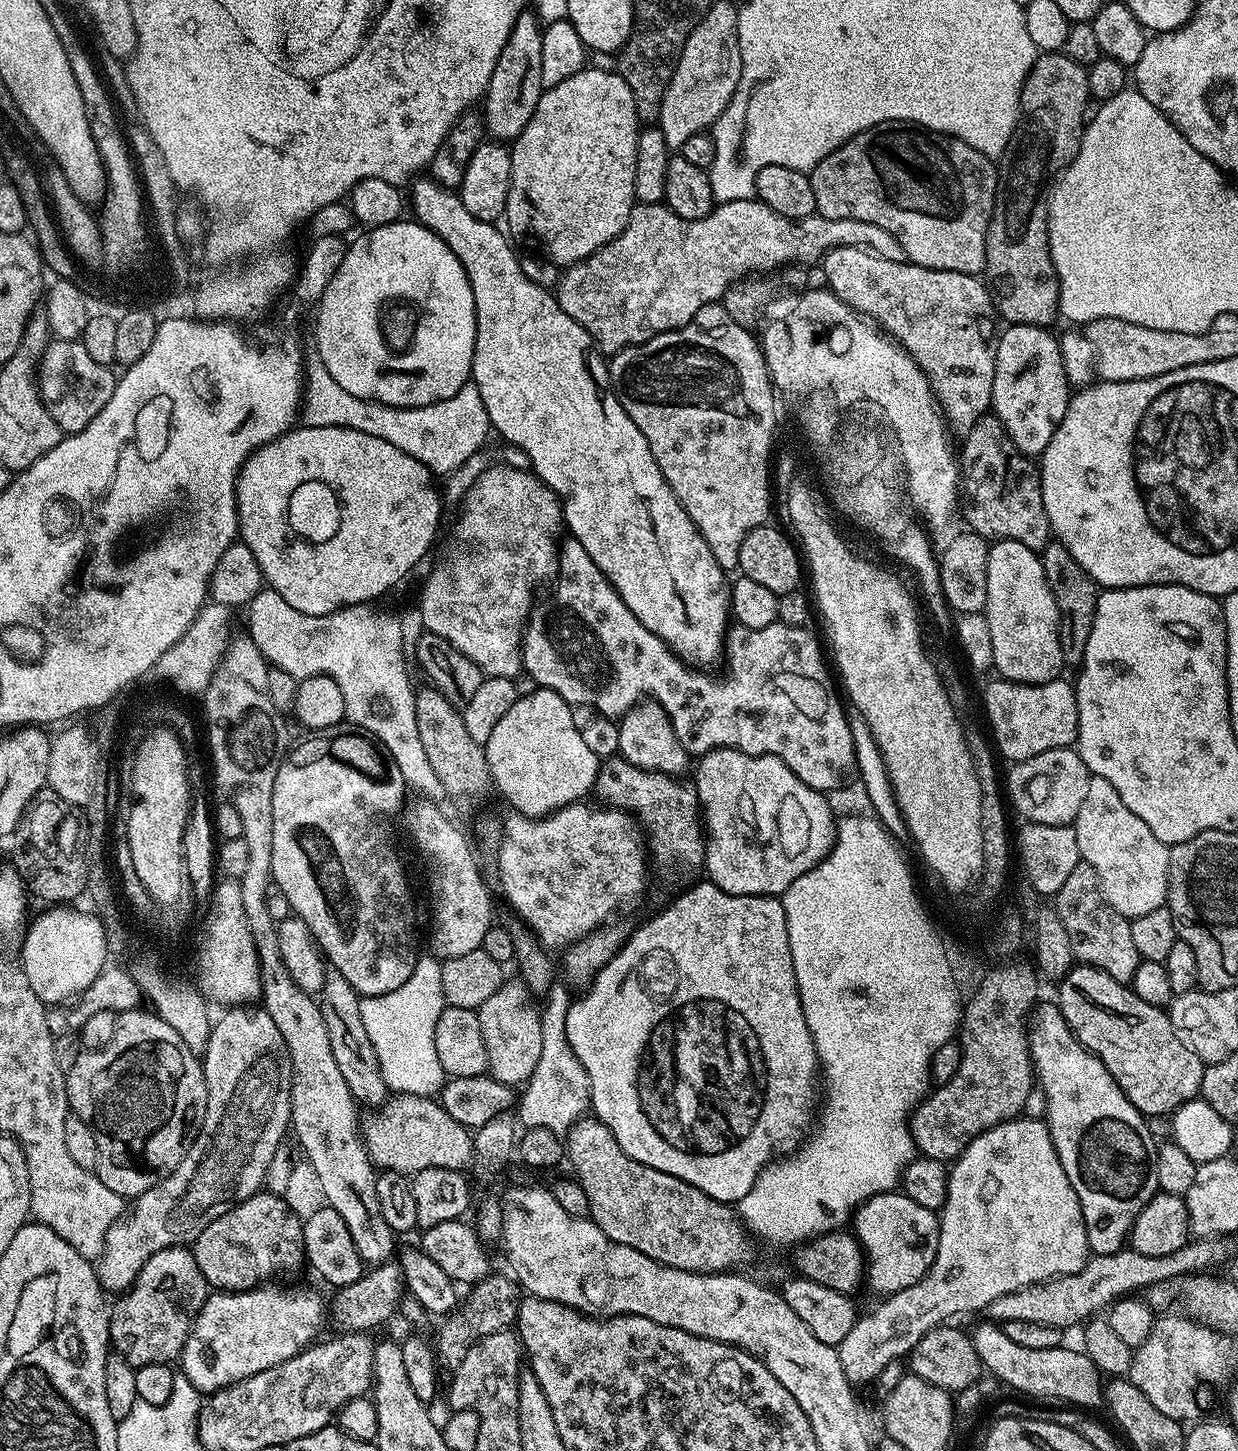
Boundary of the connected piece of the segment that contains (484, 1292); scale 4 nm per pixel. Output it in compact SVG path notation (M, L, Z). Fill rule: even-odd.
M489 1274L483 1280L467 1289L468 1297L463 1297L462 1303L439 1321L440 1329L434 1339L436 1362L445 1373L451 1374L462 1366L462 1358L474 1342L486 1338L495 1332L507 1332L515 1325L516 1315L522 1299L521 1289L511 1275L495 1276Z

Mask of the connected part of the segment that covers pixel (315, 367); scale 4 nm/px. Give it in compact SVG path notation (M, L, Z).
M319 358L307 361L305 367L305 391L302 403L312 412L313 427L316 420L332 420L332 426L359 430L390 442L398 450L417 458L427 468L440 476L448 474L468 461L483 444L491 424L485 404L474 383L464 384L452 399L430 403L428 406L400 408L388 407L373 400L355 398L339 386Z

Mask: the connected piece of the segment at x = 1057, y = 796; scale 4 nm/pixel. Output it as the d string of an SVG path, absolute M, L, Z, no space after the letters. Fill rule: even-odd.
M1072 748L1046 750L1029 760L1011 765L1008 772L1006 796L1025 821L1034 824L1067 824L1076 819L1078 810L1082 810L1082 798L1086 798L1086 786L1090 775L1082 762L1080 753Z

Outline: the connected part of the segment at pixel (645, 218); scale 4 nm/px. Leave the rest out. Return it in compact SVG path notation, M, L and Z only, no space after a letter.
M753 198L716 204L706 218L687 220L678 218L663 202L637 203L622 234L586 259L563 269L554 295L560 309L585 328L601 353L615 354L663 332L686 326L702 306L717 303L730 285L751 277L754 274L751 272L768 272L783 264L812 264L815 260L817 263L823 261L831 248L857 248L874 258L886 258L886 262L908 260L906 250L902 250L902 244L890 230L882 230L882 226L874 226L874 222L858 222L858 218L826 218L813 214L805 220L791 220L770 210L759 198Z

